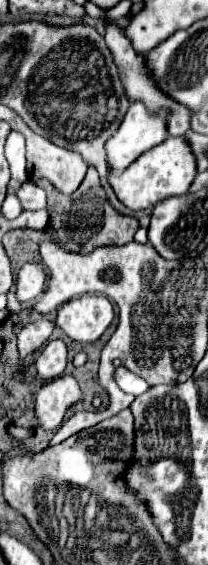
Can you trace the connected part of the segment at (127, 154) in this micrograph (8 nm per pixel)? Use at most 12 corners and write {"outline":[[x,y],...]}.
{"outline":[[130,105],[106,141],[112,173],[166,139],[166,111]]}

